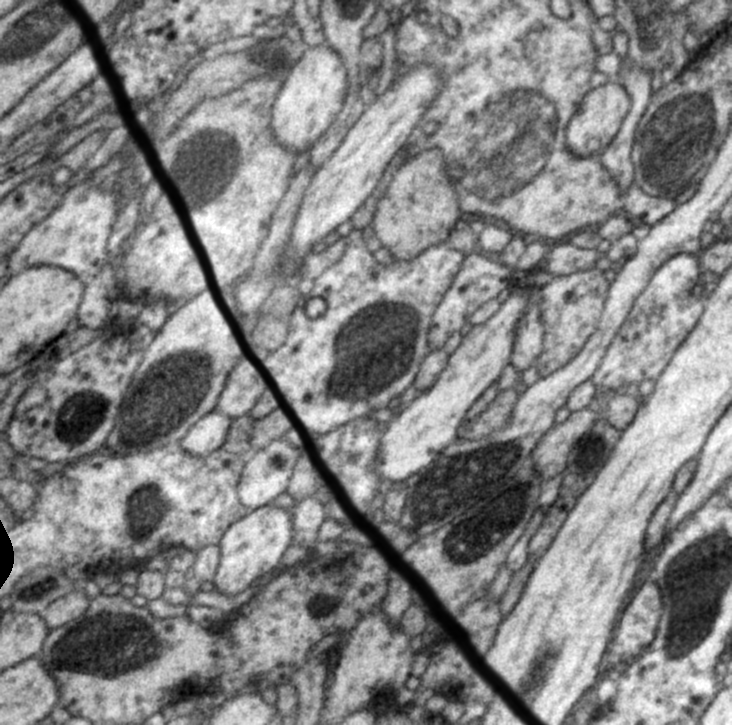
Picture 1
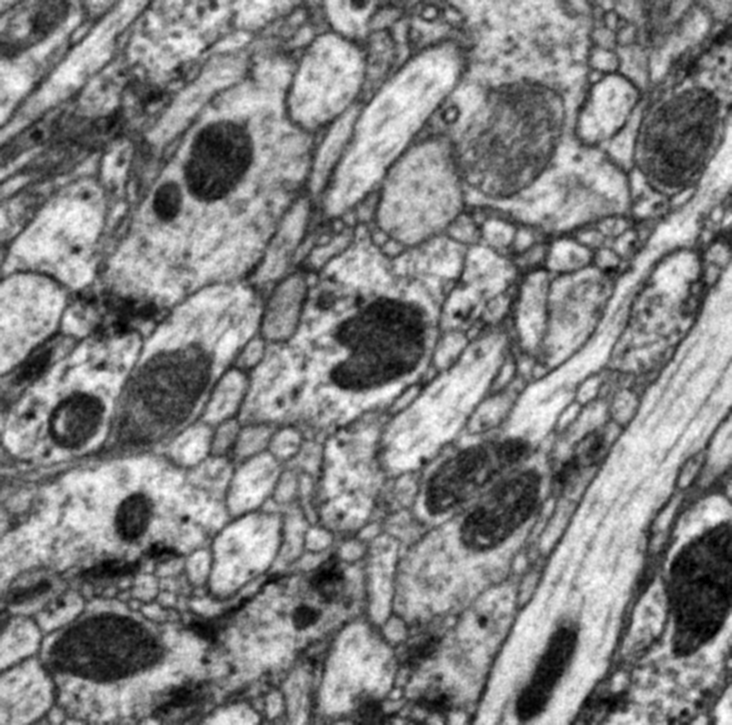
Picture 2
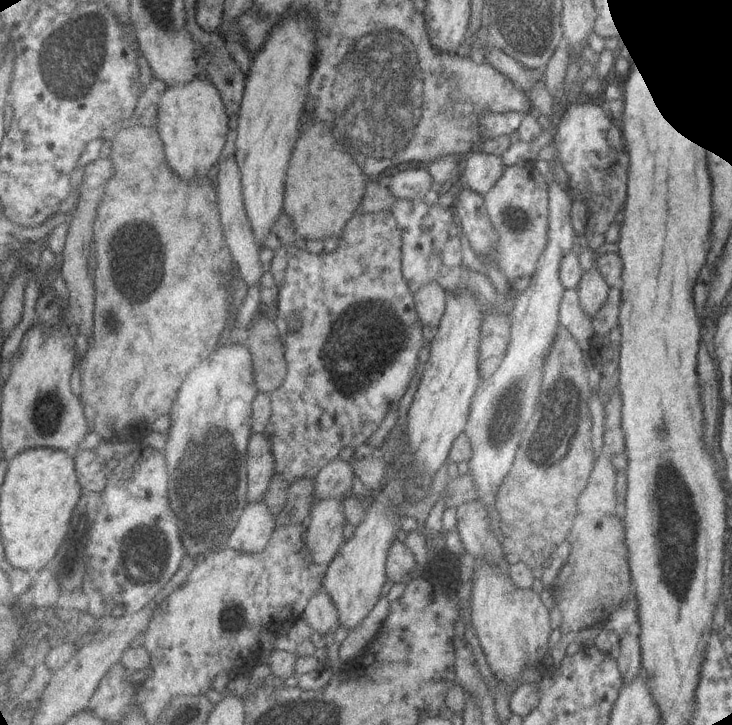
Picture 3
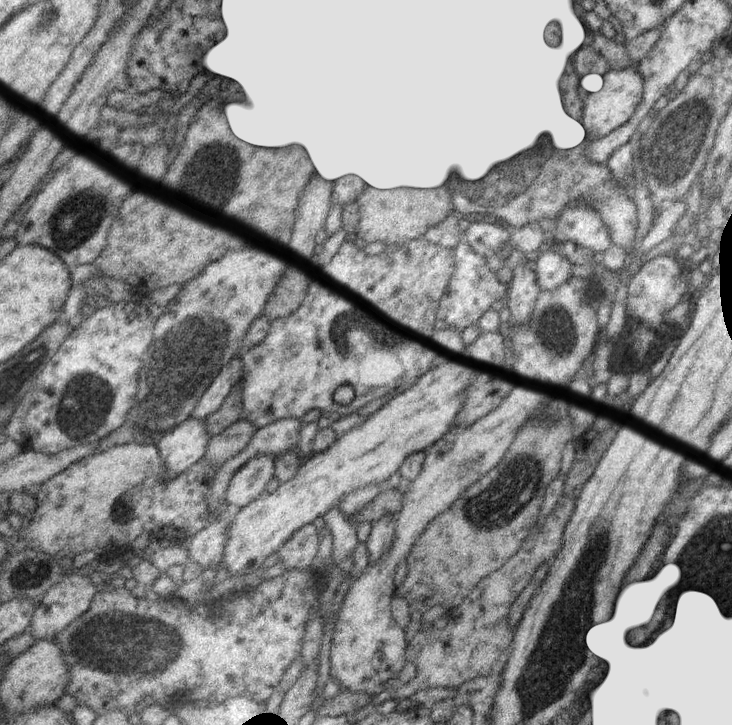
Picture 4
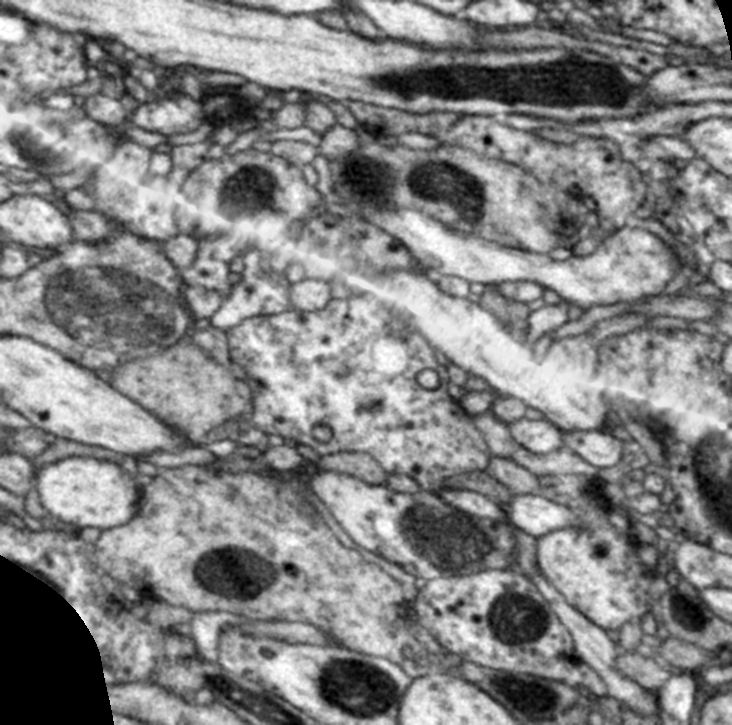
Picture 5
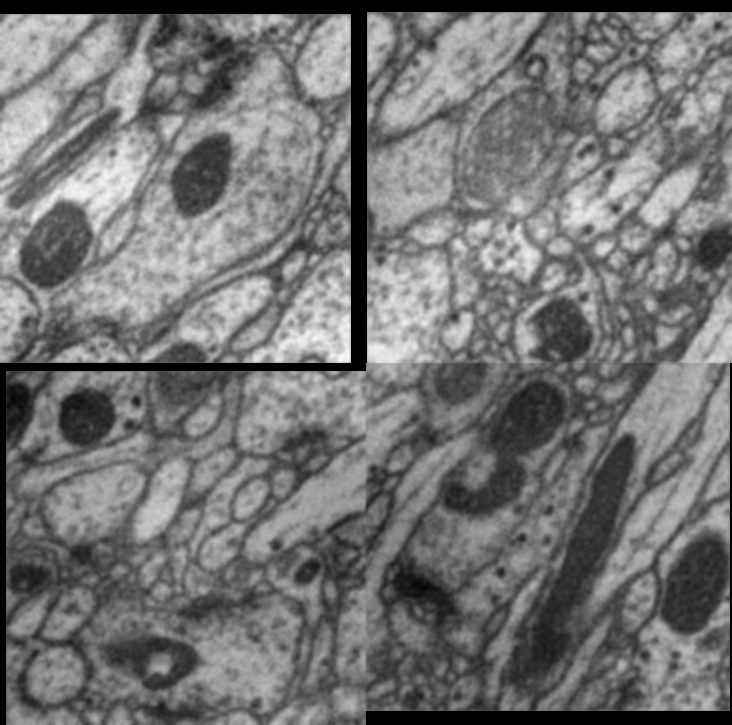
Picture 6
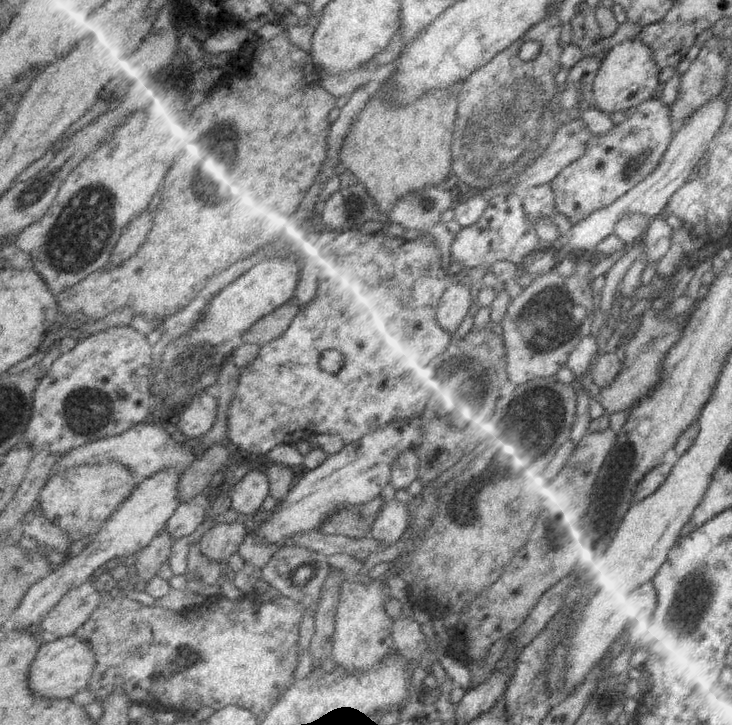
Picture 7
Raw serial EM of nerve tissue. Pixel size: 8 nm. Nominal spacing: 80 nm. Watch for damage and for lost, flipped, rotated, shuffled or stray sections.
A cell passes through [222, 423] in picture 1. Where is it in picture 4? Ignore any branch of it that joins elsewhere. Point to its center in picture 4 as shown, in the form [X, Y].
[182, 448]

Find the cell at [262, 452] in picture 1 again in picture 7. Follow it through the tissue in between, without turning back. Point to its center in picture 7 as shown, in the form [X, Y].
[249, 495]

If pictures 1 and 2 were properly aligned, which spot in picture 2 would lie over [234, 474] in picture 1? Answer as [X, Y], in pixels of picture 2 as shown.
[224, 481]

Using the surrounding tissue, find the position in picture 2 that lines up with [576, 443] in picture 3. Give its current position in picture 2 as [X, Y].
[508, 537]

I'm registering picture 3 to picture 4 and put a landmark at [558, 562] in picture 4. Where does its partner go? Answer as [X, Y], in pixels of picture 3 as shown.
[632, 452]

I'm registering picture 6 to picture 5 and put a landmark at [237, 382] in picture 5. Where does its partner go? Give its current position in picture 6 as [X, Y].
[398, 241]

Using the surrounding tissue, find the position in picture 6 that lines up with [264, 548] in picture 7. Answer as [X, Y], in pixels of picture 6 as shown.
[265, 551]

